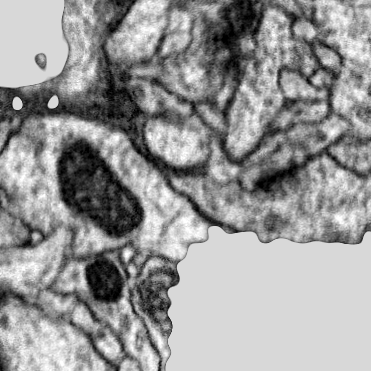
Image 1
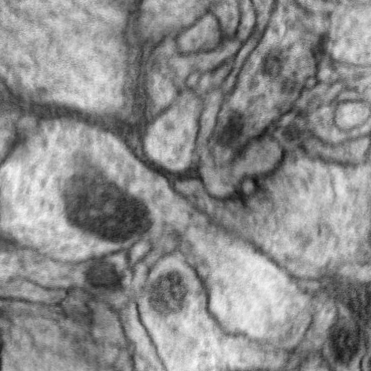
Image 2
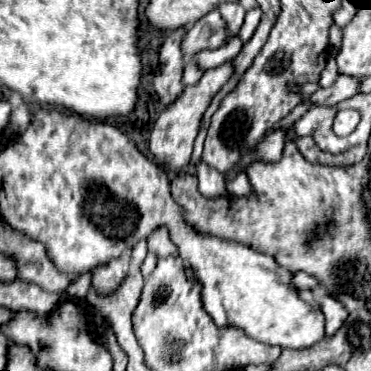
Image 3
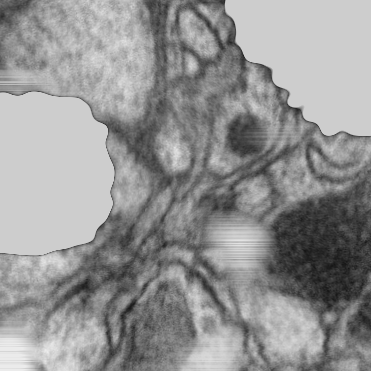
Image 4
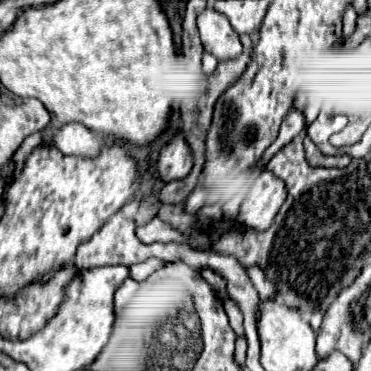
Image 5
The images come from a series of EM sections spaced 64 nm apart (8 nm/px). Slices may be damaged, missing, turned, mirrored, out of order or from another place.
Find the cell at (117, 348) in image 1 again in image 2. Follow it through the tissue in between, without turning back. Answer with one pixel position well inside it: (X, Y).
(107, 330)

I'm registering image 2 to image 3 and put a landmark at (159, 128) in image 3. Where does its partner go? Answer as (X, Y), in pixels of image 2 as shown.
(155, 133)

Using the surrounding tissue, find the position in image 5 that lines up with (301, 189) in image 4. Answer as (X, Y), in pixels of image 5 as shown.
(300, 180)

